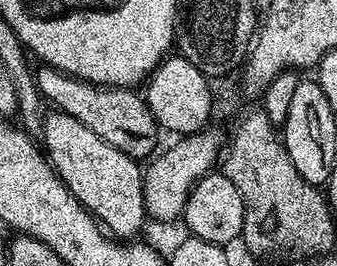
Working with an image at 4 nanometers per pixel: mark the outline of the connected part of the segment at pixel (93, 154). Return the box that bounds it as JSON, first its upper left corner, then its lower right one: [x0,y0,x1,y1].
[40,110,148,241]

